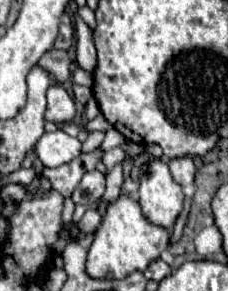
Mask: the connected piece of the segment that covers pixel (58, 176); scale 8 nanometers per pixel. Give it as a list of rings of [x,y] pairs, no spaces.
[[[95,149],[93,153],[87,153],[87,155],[79,155],[77,159],[61,165],[61,167],[55,167],[55,169],[43,169],[41,175],[45,175],[53,189],[61,189],[61,195],[63,197],[71,197],[71,193],[77,189],[77,185],[81,183],[81,177],[89,171],[89,169],[95,169],[95,163],[101,159],[101,149]]]

